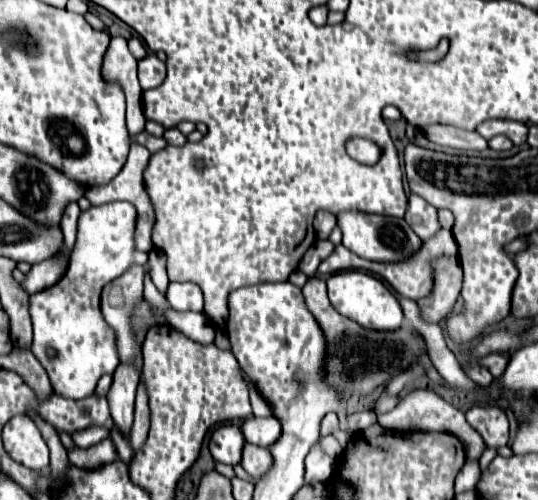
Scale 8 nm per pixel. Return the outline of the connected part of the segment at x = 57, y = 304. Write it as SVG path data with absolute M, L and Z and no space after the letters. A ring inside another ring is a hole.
M110 202L102 206L90 206L86 212L80 214L76 238L76 248L70 254L68 272L52 286L38 294L30 296L30 316L34 326L34 344L32 352L46 368L54 392L68 398L86 398L94 392L98 380L102 374L112 374L116 366L120 364L114 332L104 322L100 312L100 292L102 288L114 280L116 276L122 276L132 264L146 264L148 254L138 252L134 243L134 231L136 226L136 208L130 202ZM48 350L54 350L56 354L50 356Z

